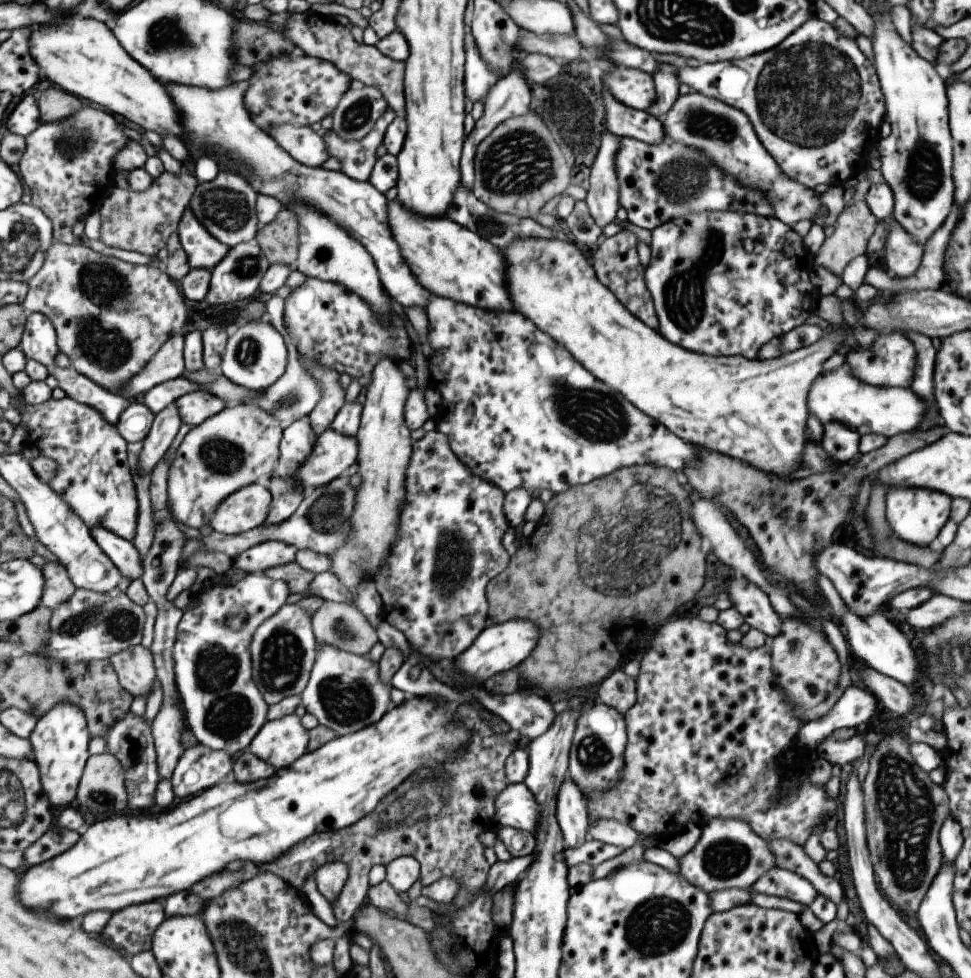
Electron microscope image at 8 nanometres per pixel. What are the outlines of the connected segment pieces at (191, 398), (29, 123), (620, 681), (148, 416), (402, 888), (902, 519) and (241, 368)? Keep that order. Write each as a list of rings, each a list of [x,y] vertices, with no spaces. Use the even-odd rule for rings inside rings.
[[[205,391],[188,392],[174,402],[180,422],[190,427],[198,425],[210,416],[215,416],[226,407],[225,402]]]
[[[24,95],[10,107],[3,125],[8,132],[25,138],[40,123],[36,100],[31,95]]]
[[[617,668],[604,678],[597,688],[597,696],[604,705],[624,715],[636,700],[636,680]]]
[[[130,400],[129,406],[119,413],[115,424],[117,432],[126,443],[142,442],[147,436],[154,414],[140,401]]]
[[[412,856],[396,857],[389,864],[385,864],[384,868],[384,879],[400,896],[404,896],[420,875],[419,863]]]
[[[923,487],[909,488],[909,490],[889,488],[885,496],[885,518],[891,530],[897,534],[897,538],[919,547],[935,546],[937,533],[949,518],[950,502],[951,498],[947,494]]]
[[[267,319],[259,322],[243,322],[230,331],[223,354],[220,373],[241,388],[260,391],[267,388],[283,374],[287,364],[287,350],[281,335]]]

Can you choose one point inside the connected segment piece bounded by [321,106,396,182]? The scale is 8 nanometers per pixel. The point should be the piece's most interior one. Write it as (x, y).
(356, 157)

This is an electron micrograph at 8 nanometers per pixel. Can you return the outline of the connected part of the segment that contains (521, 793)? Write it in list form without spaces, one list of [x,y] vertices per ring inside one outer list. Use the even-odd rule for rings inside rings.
[[[506,784],[495,796],[493,818],[499,827],[511,827],[515,830],[535,834],[539,822],[539,811],[535,797],[525,784]]]

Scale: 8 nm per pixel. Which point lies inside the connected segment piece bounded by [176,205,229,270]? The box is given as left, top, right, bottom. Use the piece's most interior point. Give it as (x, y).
(202, 250)

